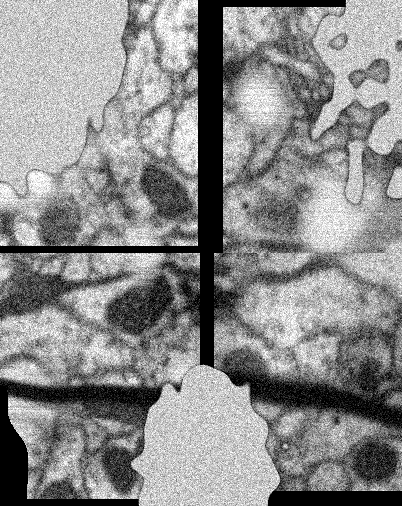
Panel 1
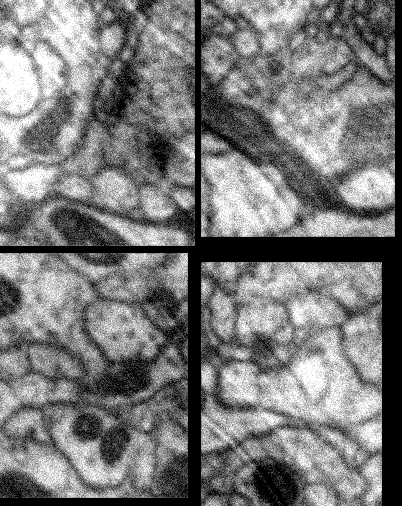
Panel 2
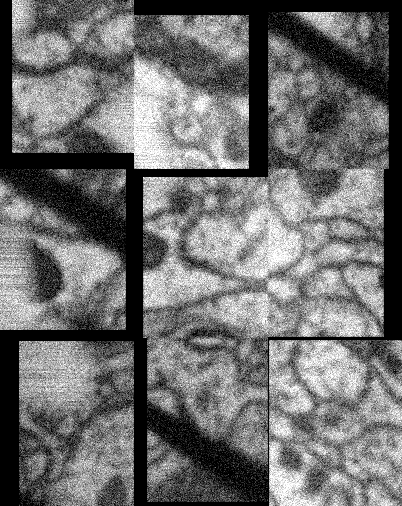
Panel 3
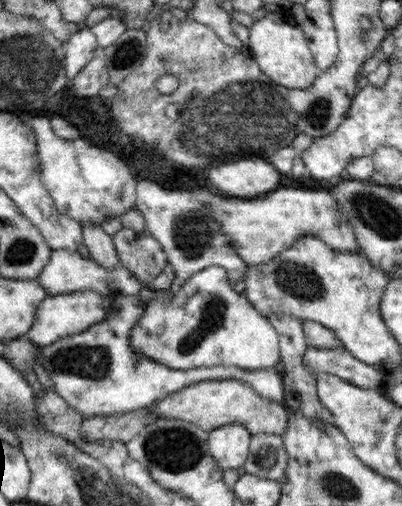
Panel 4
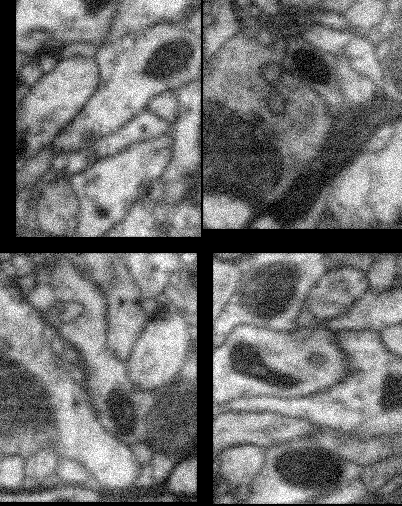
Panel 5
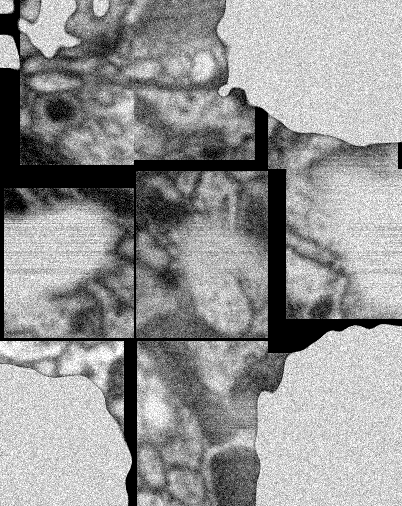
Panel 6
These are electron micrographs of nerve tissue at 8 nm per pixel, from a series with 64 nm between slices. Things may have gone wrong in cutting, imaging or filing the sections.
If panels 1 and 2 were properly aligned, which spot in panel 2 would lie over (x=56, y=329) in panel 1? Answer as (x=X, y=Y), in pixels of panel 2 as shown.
(x=174, y=265)

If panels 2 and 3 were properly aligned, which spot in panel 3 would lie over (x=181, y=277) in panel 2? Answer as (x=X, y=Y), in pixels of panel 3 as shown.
(x=111, y=297)

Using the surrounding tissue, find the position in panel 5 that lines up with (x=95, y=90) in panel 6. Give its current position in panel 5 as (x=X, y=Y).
(x=273, y=34)

